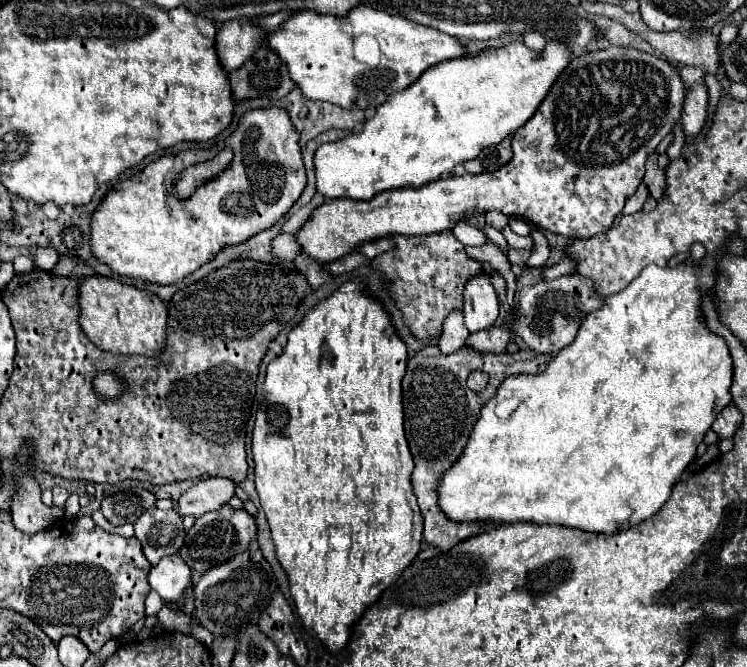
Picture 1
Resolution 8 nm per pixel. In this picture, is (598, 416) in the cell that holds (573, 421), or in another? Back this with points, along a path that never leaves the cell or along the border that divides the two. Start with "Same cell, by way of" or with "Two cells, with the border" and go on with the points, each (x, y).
Same cell, by way of (585, 421)

